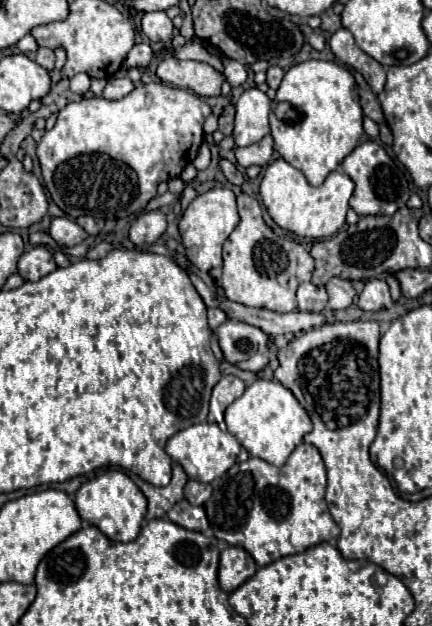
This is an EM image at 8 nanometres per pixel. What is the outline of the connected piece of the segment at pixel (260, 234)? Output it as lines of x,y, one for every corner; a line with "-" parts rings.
238,197
240,223
224,243
224,269
222,289
230,301
246,307
262,307
276,313
292,313
296,305
296,289
300,283
310,281
314,271
312,255
294,239
276,235
262,217
262,207
256,197

